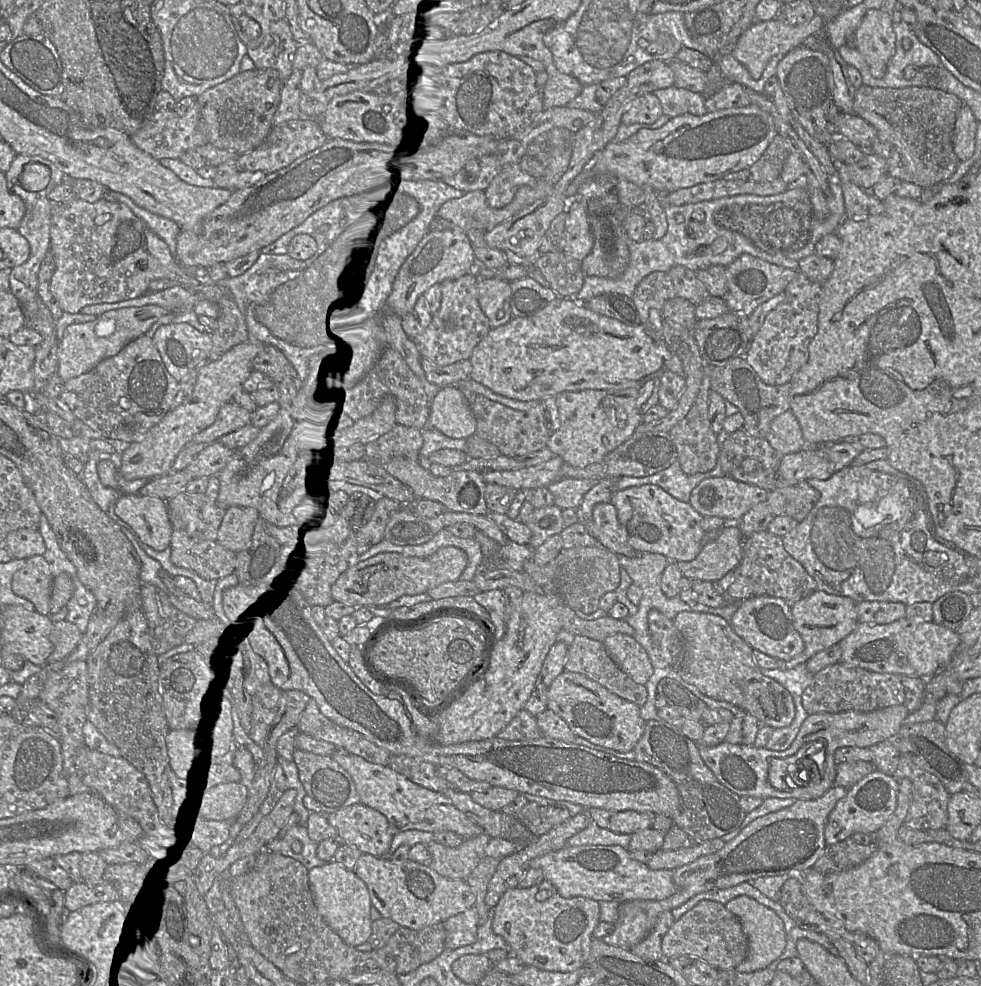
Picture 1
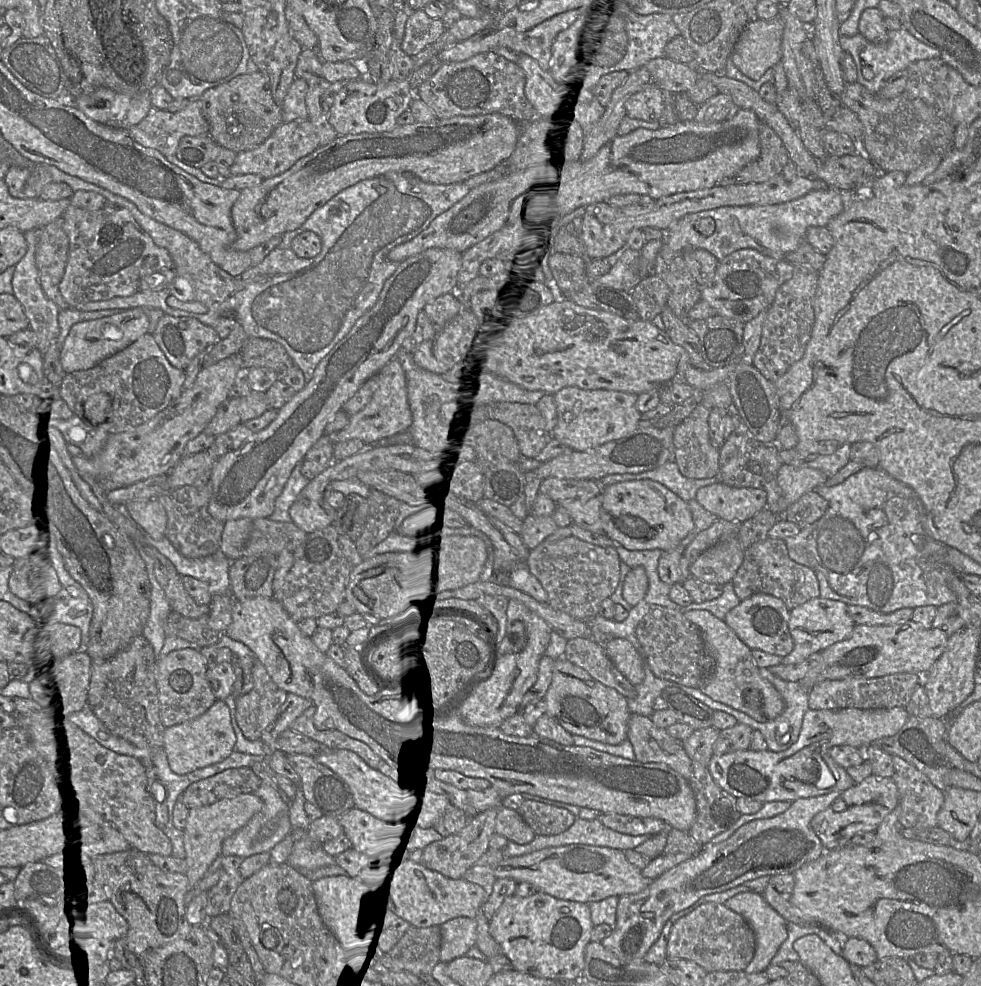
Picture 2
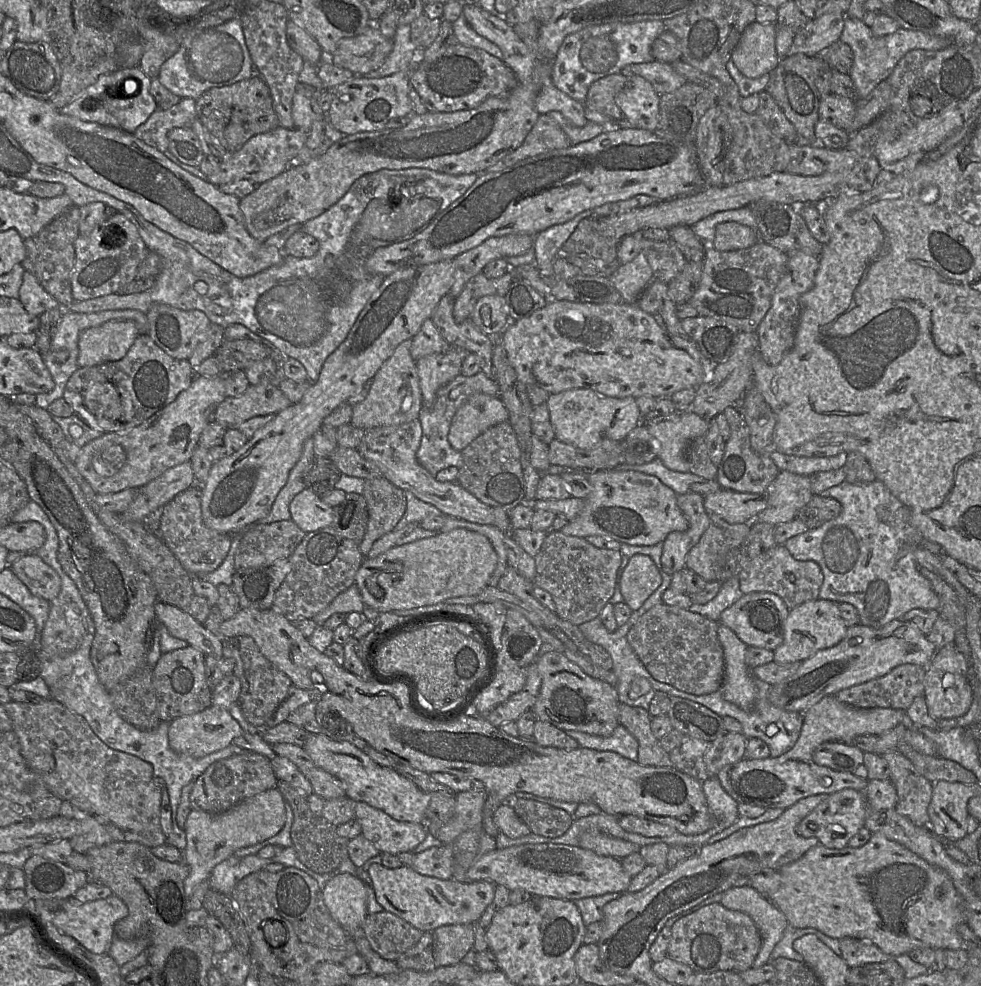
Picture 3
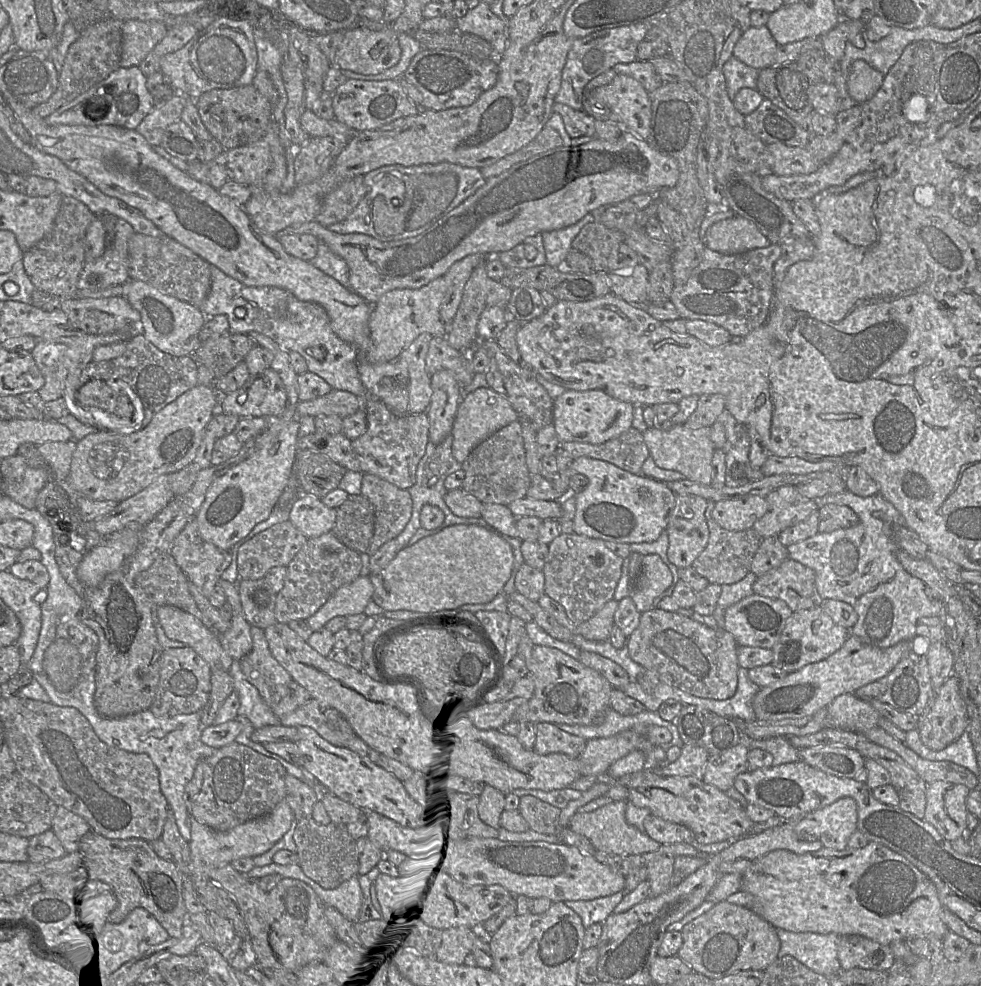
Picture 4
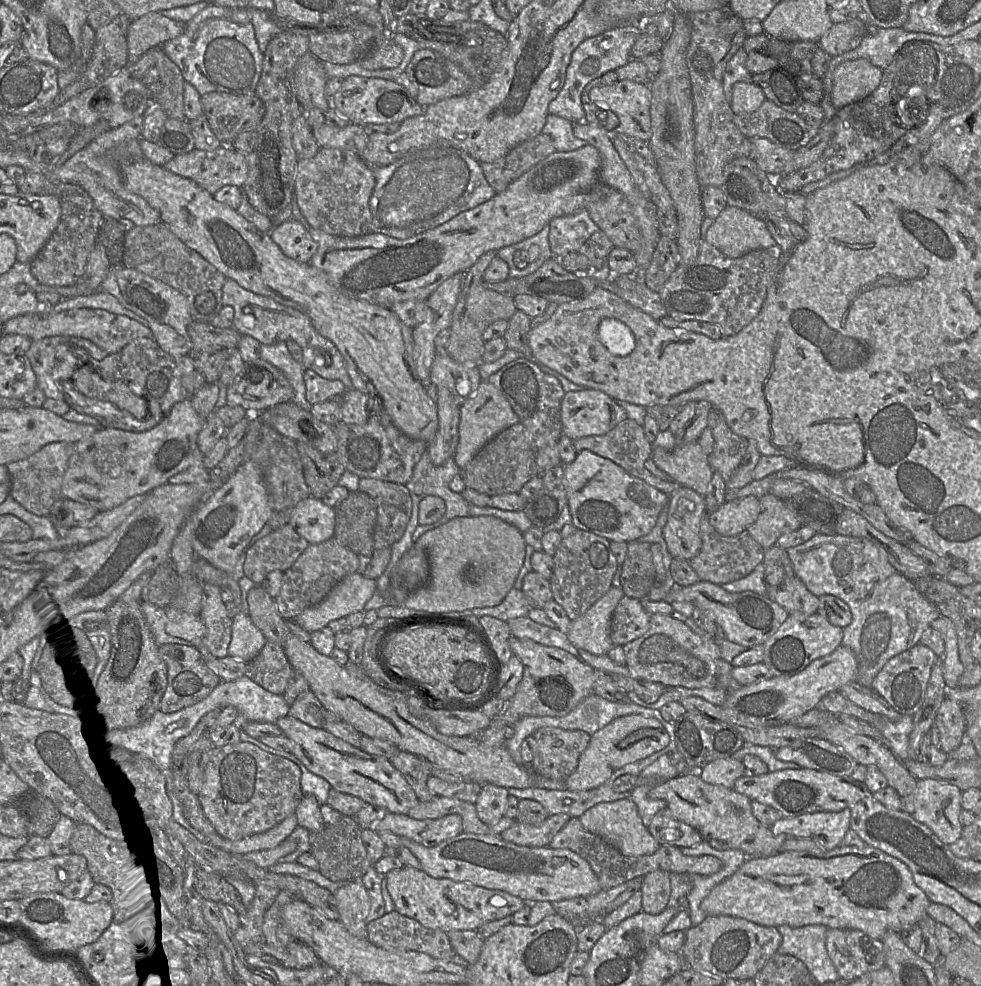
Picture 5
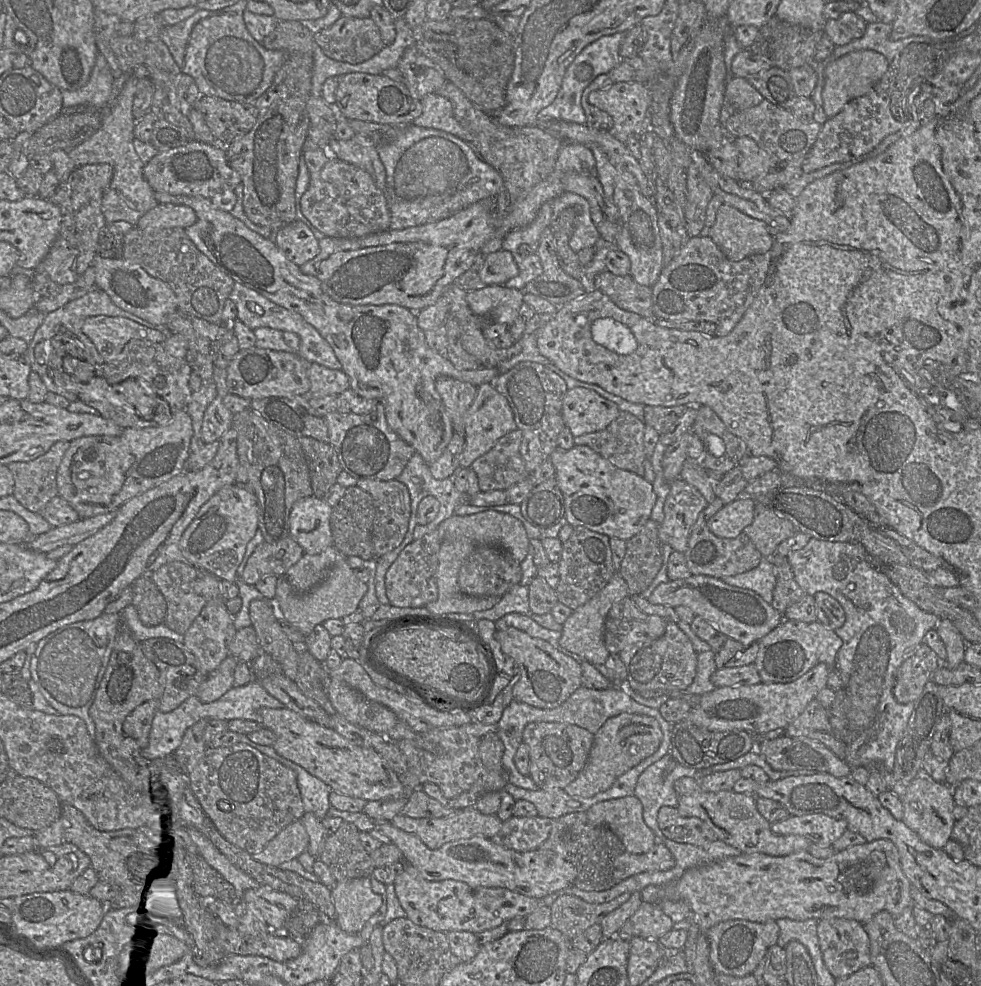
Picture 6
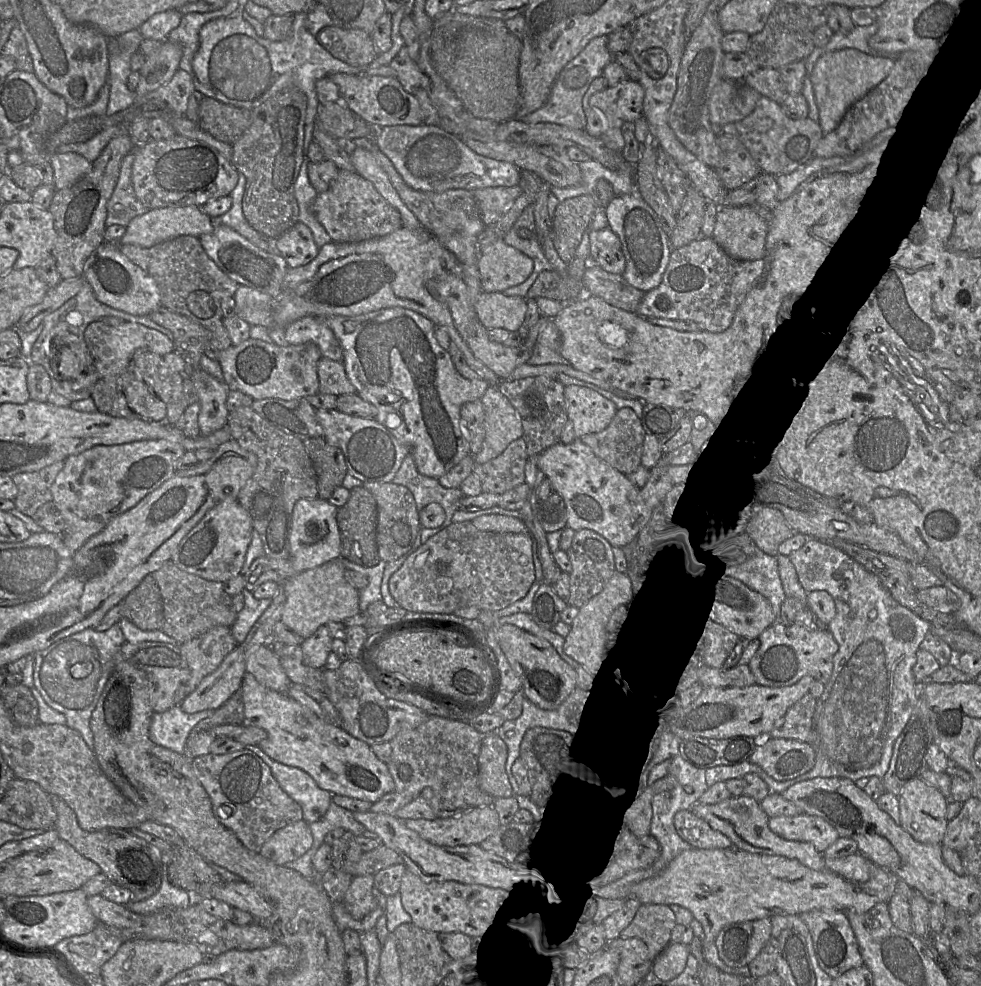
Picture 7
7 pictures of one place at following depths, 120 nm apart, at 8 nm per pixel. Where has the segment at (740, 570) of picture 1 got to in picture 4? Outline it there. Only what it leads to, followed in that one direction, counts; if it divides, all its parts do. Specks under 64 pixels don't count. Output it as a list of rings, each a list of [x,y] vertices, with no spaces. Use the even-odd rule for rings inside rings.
[[[790,557],[778,567],[757,577],[753,593],[780,599],[793,612],[816,608],[823,603],[816,588],[815,571]]]

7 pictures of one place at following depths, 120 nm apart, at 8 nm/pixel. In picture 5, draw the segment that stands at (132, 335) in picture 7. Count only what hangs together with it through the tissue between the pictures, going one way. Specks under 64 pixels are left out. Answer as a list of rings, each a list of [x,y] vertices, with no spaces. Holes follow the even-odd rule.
[[[79,308],[61,312],[37,312],[11,318],[2,325],[3,334],[19,334],[32,341],[52,336],[72,336],[92,341],[108,354],[122,350],[129,342],[141,337],[152,337],[150,328],[124,315],[104,309]]]

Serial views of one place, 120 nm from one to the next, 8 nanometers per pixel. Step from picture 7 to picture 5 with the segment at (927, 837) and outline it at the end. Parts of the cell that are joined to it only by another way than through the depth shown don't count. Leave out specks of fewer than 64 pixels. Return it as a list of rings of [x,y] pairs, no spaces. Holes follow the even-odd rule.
[[[930,778],[918,779],[912,816],[950,845],[961,838],[961,795],[962,791],[955,785]]]

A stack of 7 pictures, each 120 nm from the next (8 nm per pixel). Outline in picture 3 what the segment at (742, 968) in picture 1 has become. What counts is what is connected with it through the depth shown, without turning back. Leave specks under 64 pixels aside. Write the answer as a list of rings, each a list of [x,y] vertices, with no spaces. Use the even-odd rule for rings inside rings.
[[[751,886],[731,887],[722,895],[720,904],[726,909],[746,913],[760,933],[762,944],[752,967],[760,968],[769,963],[770,955],[788,925],[785,915]]]

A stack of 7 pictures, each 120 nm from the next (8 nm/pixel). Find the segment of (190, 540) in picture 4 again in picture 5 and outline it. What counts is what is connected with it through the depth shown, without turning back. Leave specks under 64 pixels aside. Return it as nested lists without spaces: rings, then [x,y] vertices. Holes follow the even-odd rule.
[[[203,583],[199,616],[206,628],[203,645],[207,652],[215,658],[226,657],[231,641],[233,620],[221,599],[220,587]]]

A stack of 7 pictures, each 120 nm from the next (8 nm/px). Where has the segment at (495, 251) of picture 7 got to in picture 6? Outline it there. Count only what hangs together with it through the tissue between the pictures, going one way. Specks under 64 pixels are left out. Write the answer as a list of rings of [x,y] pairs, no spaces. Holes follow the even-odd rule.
[[[501,249],[485,257],[478,273],[486,285],[504,285],[508,280],[518,275],[519,268],[513,254]]]

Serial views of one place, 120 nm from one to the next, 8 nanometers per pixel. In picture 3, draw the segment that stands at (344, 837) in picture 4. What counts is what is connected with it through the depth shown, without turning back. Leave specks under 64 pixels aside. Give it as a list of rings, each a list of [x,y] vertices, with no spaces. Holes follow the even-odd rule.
[[[278,781],[277,789],[292,808],[292,846],[296,850],[297,857],[301,863],[315,873],[326,874],[335,870],[343,860],[349,858],[347,849],[349,839],[339,836],[336,833],[336,826],[326,821],[323,817],[314,815],[310,810],[306,796],[288,783],[281,781]]]

